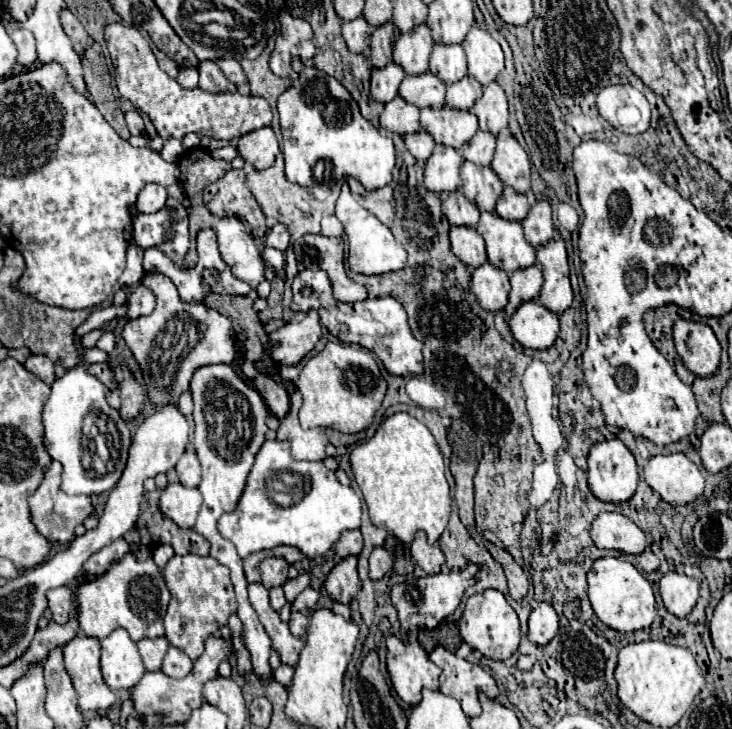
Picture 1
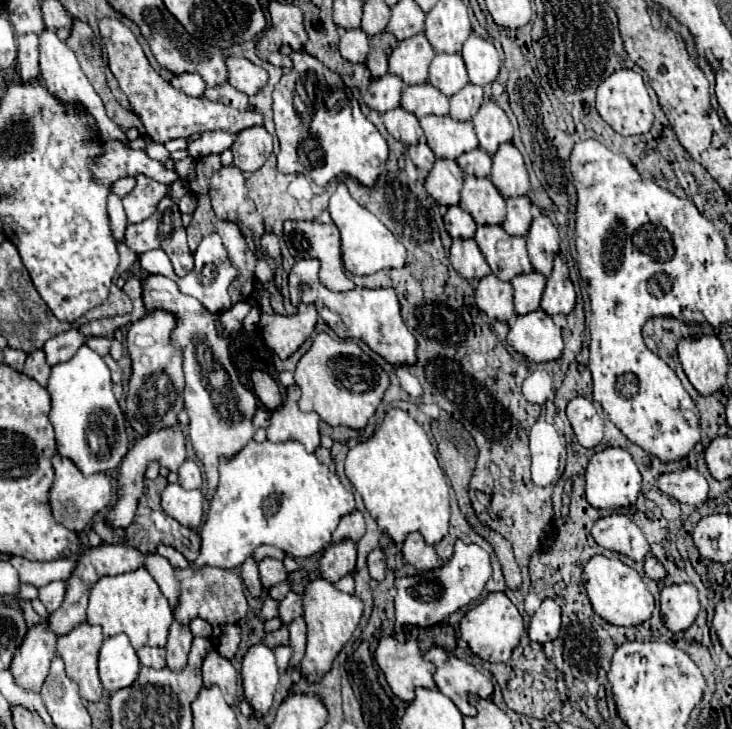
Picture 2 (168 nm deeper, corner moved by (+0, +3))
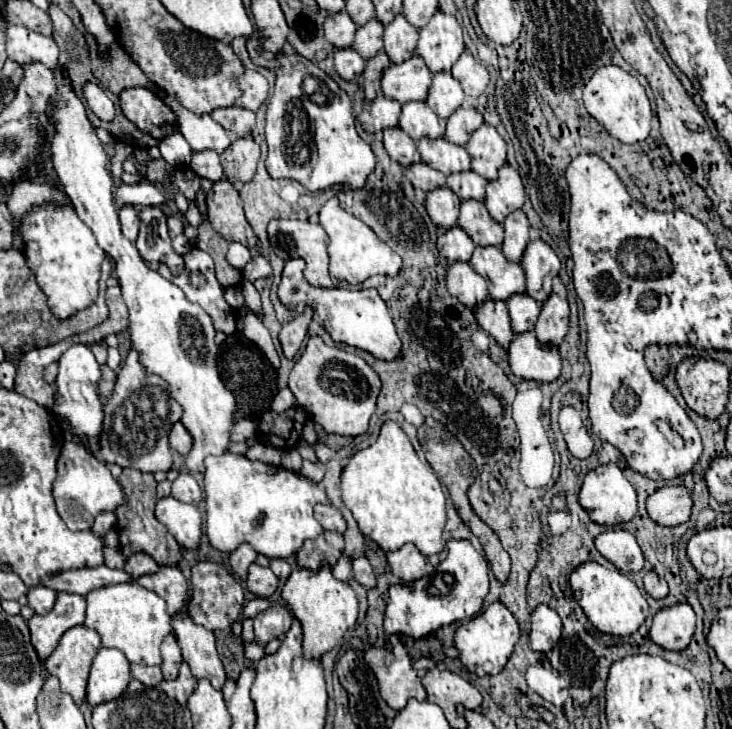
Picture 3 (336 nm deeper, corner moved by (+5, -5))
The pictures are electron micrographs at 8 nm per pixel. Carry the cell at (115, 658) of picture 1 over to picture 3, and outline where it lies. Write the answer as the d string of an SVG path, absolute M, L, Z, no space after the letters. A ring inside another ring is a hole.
M101 648L91 664L85 702L97 706L121 696L131 680L129 660L117 648Z

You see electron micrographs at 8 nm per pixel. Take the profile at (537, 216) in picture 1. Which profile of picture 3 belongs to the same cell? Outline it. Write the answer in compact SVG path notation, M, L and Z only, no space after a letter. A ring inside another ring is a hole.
M535 240L527 246L521 266L527 276L525 294L531 296L539 306L543 306L543 302L551 294L551 282L561 270L561 262L557 254L551 250L547 242Z

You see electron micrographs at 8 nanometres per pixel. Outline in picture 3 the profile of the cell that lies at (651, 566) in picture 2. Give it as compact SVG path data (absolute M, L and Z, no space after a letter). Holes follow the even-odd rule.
M655 572L645 574L645 590L647 590L647 594L651 598L657 598L657 600L661 600L661 598L665 598L669 594L667 582L661 576L657 576Z

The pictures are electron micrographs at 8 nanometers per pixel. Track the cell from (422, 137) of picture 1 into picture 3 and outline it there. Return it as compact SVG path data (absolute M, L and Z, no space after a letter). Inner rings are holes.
M423 162L409 166L405 170L405 176L411 180L411 184L415 188L421 188L423 192L431 192L445 184L445 176L441 172L435 172L433 168L427 168L427 164L423 164Z

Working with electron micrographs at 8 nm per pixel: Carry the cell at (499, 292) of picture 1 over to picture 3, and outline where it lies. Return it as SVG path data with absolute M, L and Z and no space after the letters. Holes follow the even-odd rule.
M487 300L483 302L477 310L475 310L475 318L479 322L479 326L491 334L497 344L501 344L503 348L507 348L511 344L511 340L515 338L511 324L509 324L509 312L505 302L495 302L495 300Z

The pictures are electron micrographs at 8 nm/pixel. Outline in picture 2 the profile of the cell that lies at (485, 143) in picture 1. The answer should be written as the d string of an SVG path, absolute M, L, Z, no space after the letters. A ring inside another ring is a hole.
M474 148L470 152L464 152L456 158L456 162L460 164L460 168L466 174L474 174L474 176L490 176L490 166L492 166L492 156L488 152L484 152L482 148Z

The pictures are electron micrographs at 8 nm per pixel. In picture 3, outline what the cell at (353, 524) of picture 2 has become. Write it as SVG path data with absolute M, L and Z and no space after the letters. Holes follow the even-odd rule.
M315 504L315 518L325 530L335 530L343 534L343 528L347 528L341 512L331 504Z

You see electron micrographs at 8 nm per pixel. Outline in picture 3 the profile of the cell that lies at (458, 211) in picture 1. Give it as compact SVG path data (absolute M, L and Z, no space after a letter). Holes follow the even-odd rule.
M455 226L439 236L437 248L439 248L439 256L443 256L449 262L469 262L475 244L459 226Z

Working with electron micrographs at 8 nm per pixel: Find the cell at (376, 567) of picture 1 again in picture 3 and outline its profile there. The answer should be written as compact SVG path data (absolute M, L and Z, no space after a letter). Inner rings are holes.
M359 556L359 558L353 560L353 576L355 576L355 580L357 580L361 586L365 586L367 590L377 586L377 578L375 578L373 568L371 568L371 564L369 564L369 560L367 560L365 556Z

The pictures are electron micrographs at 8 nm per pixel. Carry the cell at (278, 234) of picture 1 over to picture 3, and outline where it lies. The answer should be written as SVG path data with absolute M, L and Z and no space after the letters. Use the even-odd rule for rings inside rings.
M257 254L257 256L253 256L253 258L247 262L247 266L241 270L241 274L243 274L249 282L255 282L257 278L267 278L267 276L271 274L271 266L269 266L269 262L267 262L265 256Z

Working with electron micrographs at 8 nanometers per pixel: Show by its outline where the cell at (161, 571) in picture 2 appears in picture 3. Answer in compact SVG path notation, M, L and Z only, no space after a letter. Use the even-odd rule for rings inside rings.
M169 634L163 640L163 644L161 644L161 656L163 656L163 664L161 664L163 678L165 680L175 680L183 658L181 658L181 648L179 648L179 644L177 644L177 640L175 640L173 634Z

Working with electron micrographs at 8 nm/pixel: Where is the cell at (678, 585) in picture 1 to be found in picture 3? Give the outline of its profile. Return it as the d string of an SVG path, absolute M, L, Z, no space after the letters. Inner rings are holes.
M689 604L659 610L649 628L649 640L665 650L685 650L695 632L695 612Z

